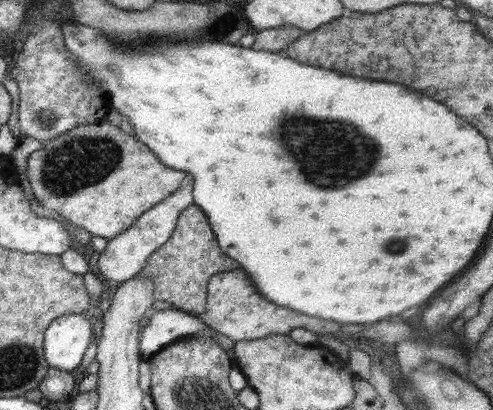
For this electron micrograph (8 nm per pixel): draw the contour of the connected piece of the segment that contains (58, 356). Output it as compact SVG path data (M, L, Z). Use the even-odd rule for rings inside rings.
M65 315L53 322L45 334L45 358L49 367L74 372L90 346L92 324L86 316Z

